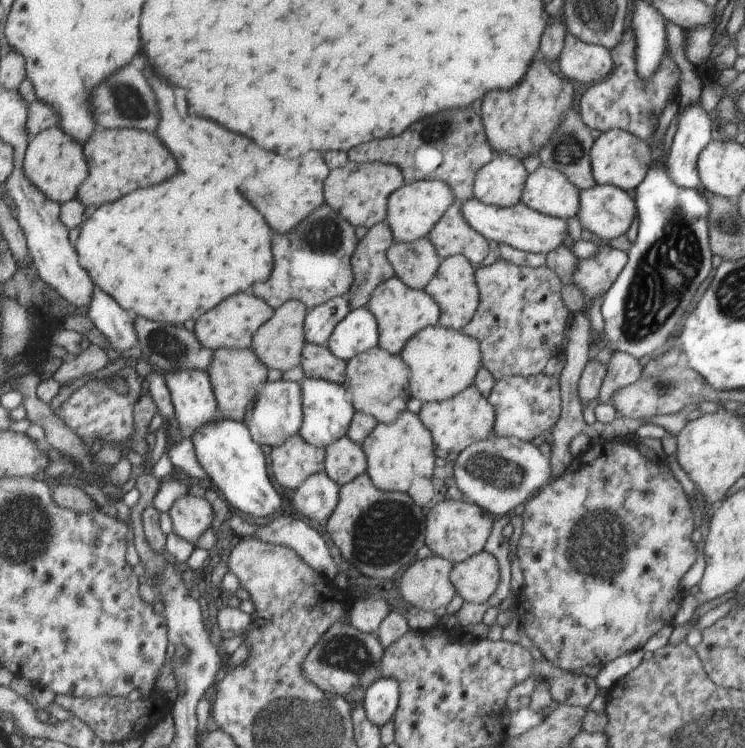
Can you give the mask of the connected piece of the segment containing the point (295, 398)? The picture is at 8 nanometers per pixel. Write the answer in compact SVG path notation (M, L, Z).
M283 379L269 381L265 388L261 388L261 392L257 392L257 400L252 402L252 409L246 413L249 420L244 420L244 423L257 442L265 444L268 449L279 447L290 436L299 432L303 422L303 390L297 382Z

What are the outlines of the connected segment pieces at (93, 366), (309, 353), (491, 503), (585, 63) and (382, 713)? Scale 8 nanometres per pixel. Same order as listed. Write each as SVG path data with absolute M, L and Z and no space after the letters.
M91 344L71 360L64 360L53 377L65 385L66 382L73 382L73 380L97 374L103 368L107 368L111 362L104 348Z
M305 343L301 368L305 377L317 377L342 385L345 362L333 356L326 345Z
M495 433L465 447L453 461L452 470L454 483L464 498L499 518L513 506L525 502L550 476L547 458L530 442L498 437Z
M569 31L564 34L563 48L556 63L566 79L579 84L599 83L611 70L611 57L605 47L585 43Z
M382 676L364 690L362 709L365 718L379 729L396 712L395 706L398 706L397 682L391 677Z

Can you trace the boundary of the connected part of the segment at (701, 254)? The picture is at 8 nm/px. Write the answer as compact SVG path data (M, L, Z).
M663 143L652 148L652 167L633 191L637 208L635 241L628 248L627 266L621 280L602 294L599 312L603 325L604 347L595 360L607 364L613 351L626 352L637 360L661 348L677 322L691 308L697 286L711 270L711 252L707 246L707 200L696 189L676 185L661 161Z

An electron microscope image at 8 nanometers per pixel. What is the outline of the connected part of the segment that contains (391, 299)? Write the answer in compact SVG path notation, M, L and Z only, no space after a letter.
M394 274L373 290L365 308L381 320L381 344L377 346L393 355L399 355L407 340L411 339L417 331L438 322L439 305L422 289L413 289L399 280Z

